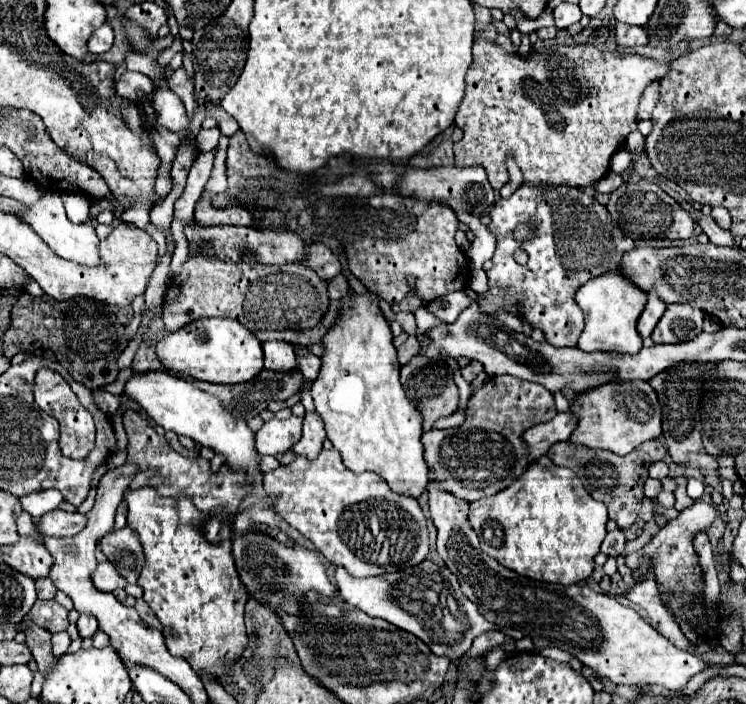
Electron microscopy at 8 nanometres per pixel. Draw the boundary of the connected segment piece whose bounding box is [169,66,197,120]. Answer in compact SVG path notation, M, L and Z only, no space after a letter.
M177 68L171 78L169 78L169 88L181 98L181 102L185 104L187 108L187 118L193 120L195 116L195 108L197 108L197 94L195 94L195 88L193 88L193 76L189 76L185 72L185 68Z

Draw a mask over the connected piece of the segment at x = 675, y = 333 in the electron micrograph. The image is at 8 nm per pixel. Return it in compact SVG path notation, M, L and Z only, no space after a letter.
M689 304L667 306L663 318L651 334L651 340L655 344L689 342L703 332L703 318L705 314Z

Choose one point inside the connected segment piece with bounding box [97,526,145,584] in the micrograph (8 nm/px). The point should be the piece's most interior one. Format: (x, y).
(122, 548)

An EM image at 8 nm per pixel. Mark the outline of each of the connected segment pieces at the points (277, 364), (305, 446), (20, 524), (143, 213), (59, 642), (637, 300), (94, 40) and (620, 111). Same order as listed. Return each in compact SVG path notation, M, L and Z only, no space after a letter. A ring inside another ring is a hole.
M283 340L263 342L265 368L269 370L291 370L295 364L295 346Z
M311 412L305 414L303 436L291 450L295 454L305 454L307 458L315 458L321 452L323 440L325 440L325 422L317 412Z
M23 510L19 516L17 516L17 530L19 530L19 534L29 534L29 536L37 538L39 542L43 542L43 538L37 534L37 530L33 530L31 514L29 514L29 512L25 512L25 510Z
M136 203L131 209L125 211L120 219L126 223L133 223L140 229L146 228L150 222L149 206L145 203Z
M57 632L57 634L53 634L51 644L53 644L53 656L59 658L59 656L63 656L67 652L67 648L71 644L71 638L69 638L67 632Z
M617 272L603 274L601 278L593 278L587 284L583 284L577 290L575 300L585 316L585 328L577 340L579 350L583 350L583 352L619 352L619 354L637 354L641 350L641 336L637 334L635 326L645 308L647 294L641 294L641 290L637 290L637 286L629 286L629 282L625 282L625 278L621 278L621 274L617 274Z
M103 24L101 28L97 28L97 30L91 34L89 42L87 42L87 48L89 48L89 52L93 52L93 54L103 54L103 52L107 52L111 46L113 46L113 28L111 28L109 24Z
M479 38L473 42L473 64L465 78L465 98L455 118L455 126L465 132L453 146L455 166L483 166L495 190L509 182L507 158L517 162L523 172L523 184L527 186L595 188L609 172L611 156L637 130L637 108L645 88L667 76L669 70L671 62L659 62L639 54L617 54L593 44L563 44L519 56L505 52L493 40Z

